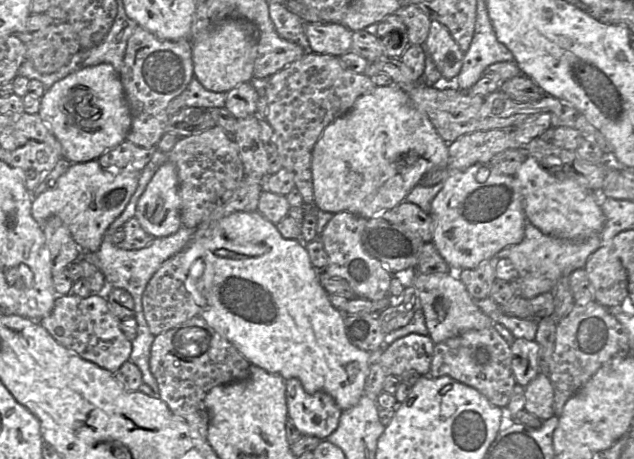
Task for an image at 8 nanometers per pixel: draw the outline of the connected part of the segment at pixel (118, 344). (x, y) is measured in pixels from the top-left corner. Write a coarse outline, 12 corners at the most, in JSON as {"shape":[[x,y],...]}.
{"shape":[[104,292],[57,296],[39,322],[60,345],[113,374],[132,342]]}

